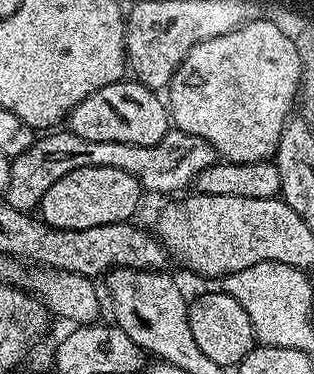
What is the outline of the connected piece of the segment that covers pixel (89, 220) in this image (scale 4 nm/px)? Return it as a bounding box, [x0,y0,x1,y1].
[39,165,143,229]

